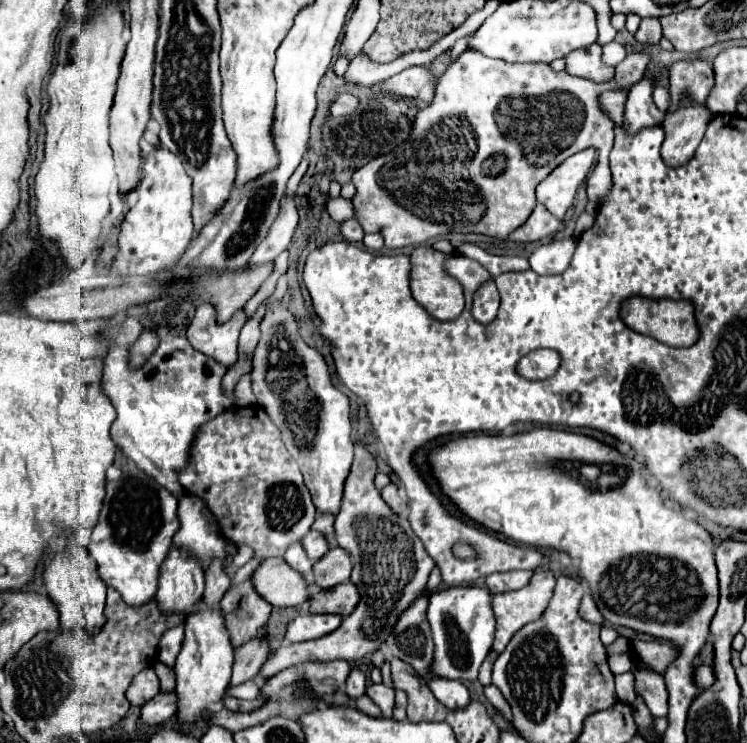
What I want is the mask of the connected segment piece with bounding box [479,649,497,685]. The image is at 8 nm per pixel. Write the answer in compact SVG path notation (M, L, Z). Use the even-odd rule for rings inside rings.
M491 649L489 655L487 655L487 659L483 661L483 665L479 669L479 681L481 681L481 685L491 685L491 667L493 667L495 659L497 659L497 653Z

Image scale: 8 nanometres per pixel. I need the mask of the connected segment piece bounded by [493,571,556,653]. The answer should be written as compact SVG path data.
M551 571L535 572L523 588L493 595L493 612L497 619L493 649L501 653L513 631L539 619L553 595L556 578Z

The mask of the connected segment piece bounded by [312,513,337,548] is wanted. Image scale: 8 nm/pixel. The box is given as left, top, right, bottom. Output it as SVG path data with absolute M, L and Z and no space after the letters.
M317 513L317 519L315 519L312 528L323 532L327 541L329 541L330 548L337 547L337 542L334 534L335 517L333 515L325 515L325 513Z

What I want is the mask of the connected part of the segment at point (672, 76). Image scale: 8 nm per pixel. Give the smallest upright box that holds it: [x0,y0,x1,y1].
[669,59,715,111]

